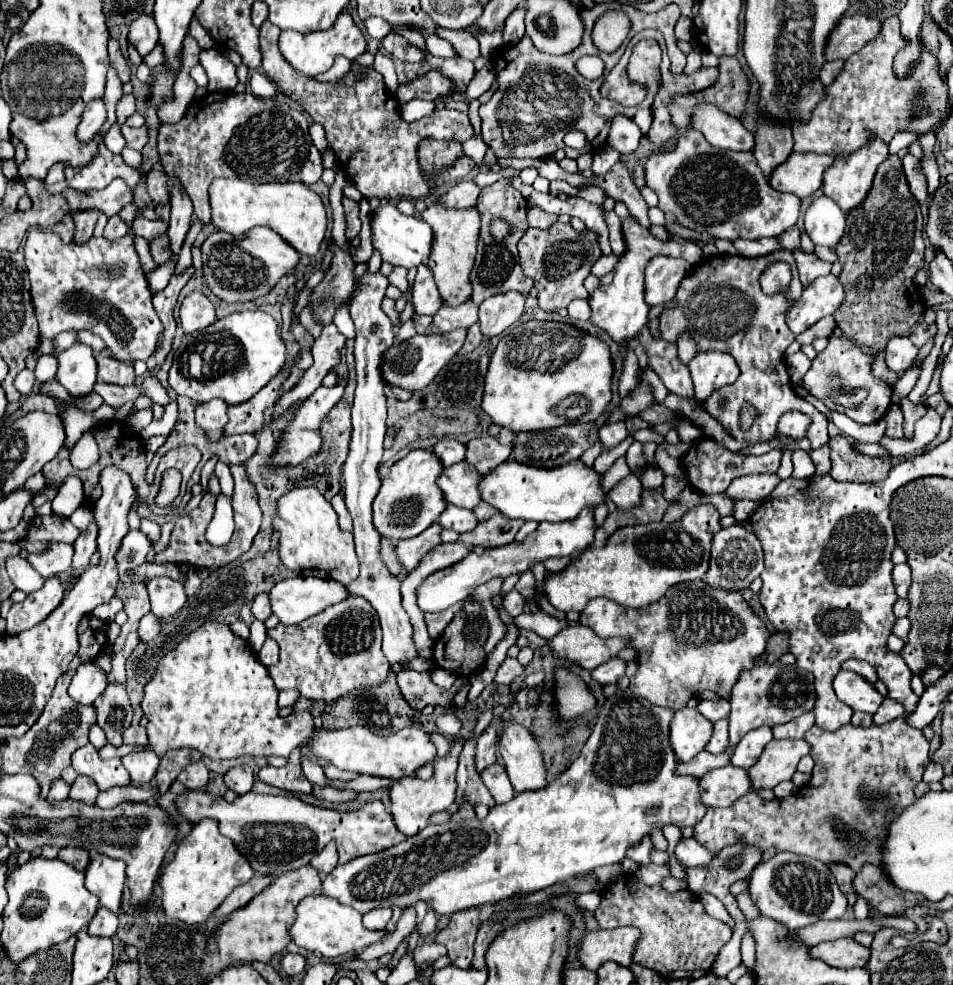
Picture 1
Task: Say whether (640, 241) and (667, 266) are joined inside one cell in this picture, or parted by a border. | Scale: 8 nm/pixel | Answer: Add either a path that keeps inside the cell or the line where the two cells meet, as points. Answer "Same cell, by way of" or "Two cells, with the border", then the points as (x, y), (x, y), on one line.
Two cells, with the border (650, 308), (644, 296), (644, 272), (647, 263), (655, 255), (666, 255), (673, 256), (676, 259), (684, 259), (695, 267)

